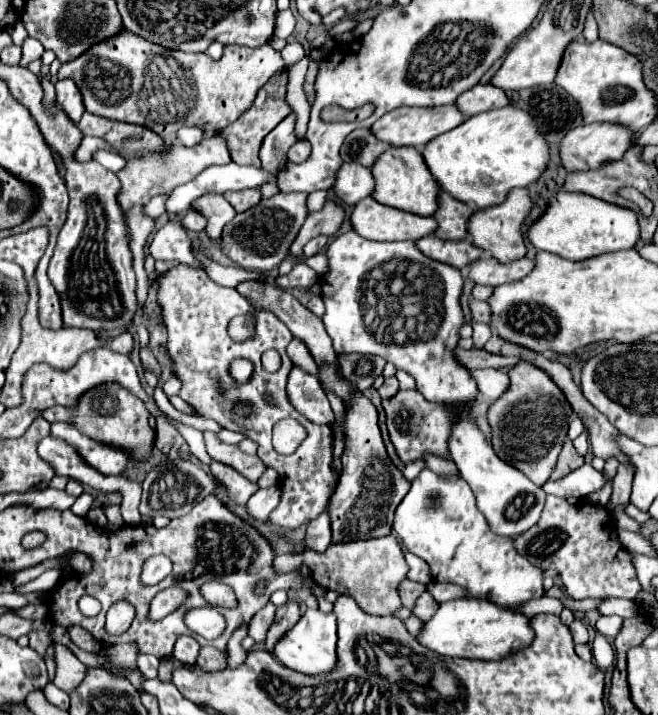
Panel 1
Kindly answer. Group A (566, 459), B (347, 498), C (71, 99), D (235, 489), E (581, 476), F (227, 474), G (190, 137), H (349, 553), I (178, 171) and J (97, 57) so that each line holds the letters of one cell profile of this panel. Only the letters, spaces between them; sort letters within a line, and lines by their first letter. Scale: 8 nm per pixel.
A
B
C
D F
E
G
H
I
J

